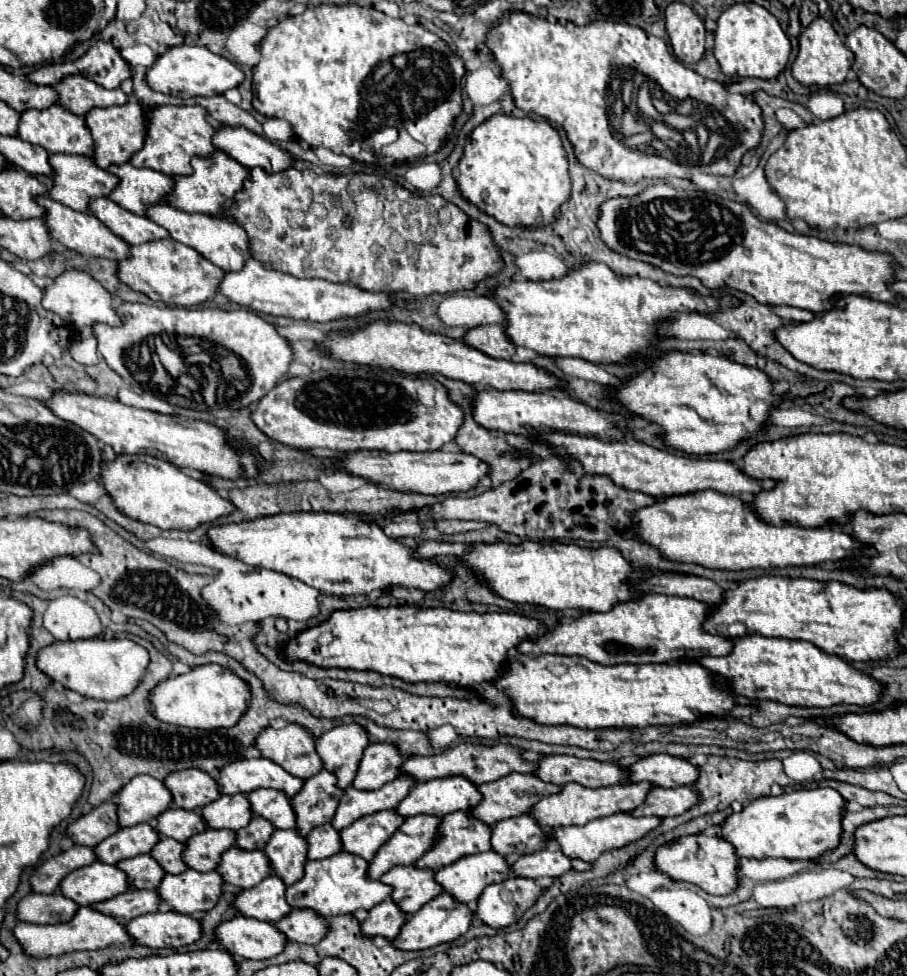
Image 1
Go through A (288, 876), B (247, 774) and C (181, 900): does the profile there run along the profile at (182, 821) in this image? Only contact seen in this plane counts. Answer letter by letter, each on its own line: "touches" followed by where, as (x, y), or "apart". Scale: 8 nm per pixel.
A: apart
B: apart
C: apart

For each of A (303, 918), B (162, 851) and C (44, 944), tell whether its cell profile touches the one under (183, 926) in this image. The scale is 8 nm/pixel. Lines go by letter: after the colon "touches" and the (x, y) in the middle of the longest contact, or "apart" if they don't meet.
A: apart
B: apart
C: touches (129, 932)

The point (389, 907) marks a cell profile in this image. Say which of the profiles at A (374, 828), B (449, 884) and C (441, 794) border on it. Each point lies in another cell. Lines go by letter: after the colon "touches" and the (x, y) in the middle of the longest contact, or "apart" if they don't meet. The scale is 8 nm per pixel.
A: apart
B: apart
C: apart

